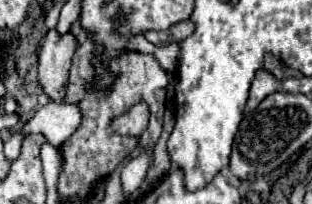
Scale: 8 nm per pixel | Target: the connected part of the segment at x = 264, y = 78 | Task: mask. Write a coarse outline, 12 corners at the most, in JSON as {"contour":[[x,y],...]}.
{"contour":[[265,69],[257,71],[245,113],[251,113],[267,95],[279,89],[279,81]]}

